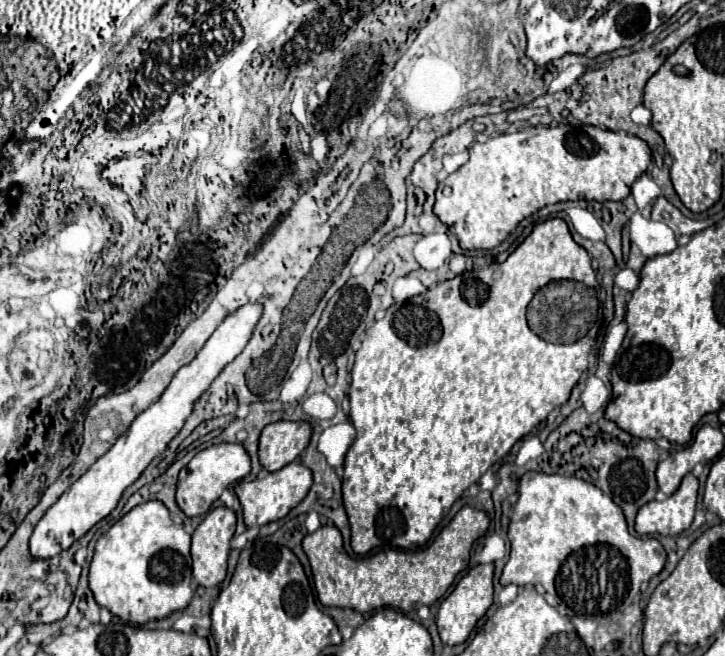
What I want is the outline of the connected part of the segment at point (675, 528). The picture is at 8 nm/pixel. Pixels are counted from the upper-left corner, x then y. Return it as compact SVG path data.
M684 476L680 488L668 496L666 500L658 502L652 500L638 510L636 516L636 532L638 534L662 534L662 536L676 536L684 532L692 520L698 500L698 480L696 476Z

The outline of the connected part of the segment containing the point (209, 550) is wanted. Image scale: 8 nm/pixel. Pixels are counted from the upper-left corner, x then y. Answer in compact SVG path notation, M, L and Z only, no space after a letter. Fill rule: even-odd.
M216 506L208 512L208 516L200 522L192 536L192 572L200 586L218 586L226 578L230 540L236 530L236 512L226 506Z

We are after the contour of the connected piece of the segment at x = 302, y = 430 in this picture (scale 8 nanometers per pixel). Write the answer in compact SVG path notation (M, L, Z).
M278 420L268 424L260 436L260 464L268 472L276 472L286 464L294 462L296 456L308 446L312 436L312 426L308 422L288 422Z

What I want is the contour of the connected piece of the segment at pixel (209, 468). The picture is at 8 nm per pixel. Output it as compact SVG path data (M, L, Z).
M216 444L210 448L200 450L186 468L180 470L178 478L178 492L176 492L176 502L182 508L186 516L200 516L206 514L214 500L220 498L220 494L234 484L236 480L242 480L250 474L250 456L242 444Z

